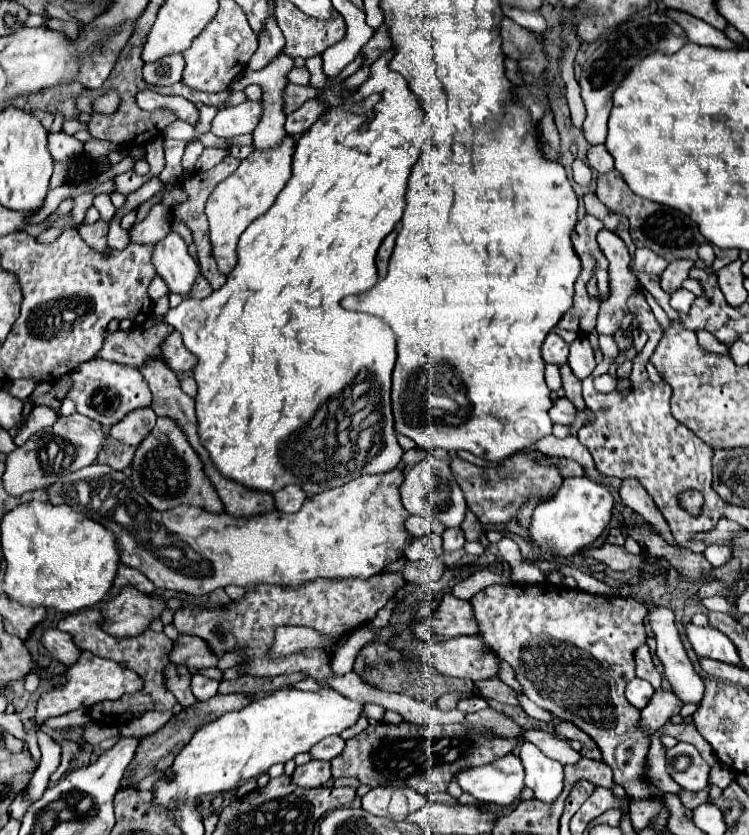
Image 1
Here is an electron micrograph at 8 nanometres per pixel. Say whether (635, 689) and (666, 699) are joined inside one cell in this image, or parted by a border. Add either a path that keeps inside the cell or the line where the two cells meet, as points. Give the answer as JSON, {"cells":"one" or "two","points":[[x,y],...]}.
{"cells":"two","points":[[641,711],[644,708],[647,708],[647,705],[650,703],[650,700],[654,695],[655,689]]}

